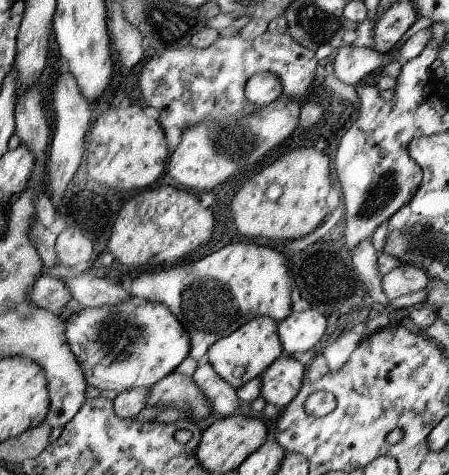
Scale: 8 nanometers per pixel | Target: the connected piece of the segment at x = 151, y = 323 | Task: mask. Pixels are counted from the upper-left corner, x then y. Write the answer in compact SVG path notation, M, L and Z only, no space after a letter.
M130 296L130 299L118 305L84 308L70 315L64 322L66 341L82 368L86 383L101 391L114 389L120 393L136 387L151 388L176 370L190 353L190 337L182 323L172 315L172 311L162 305Z

